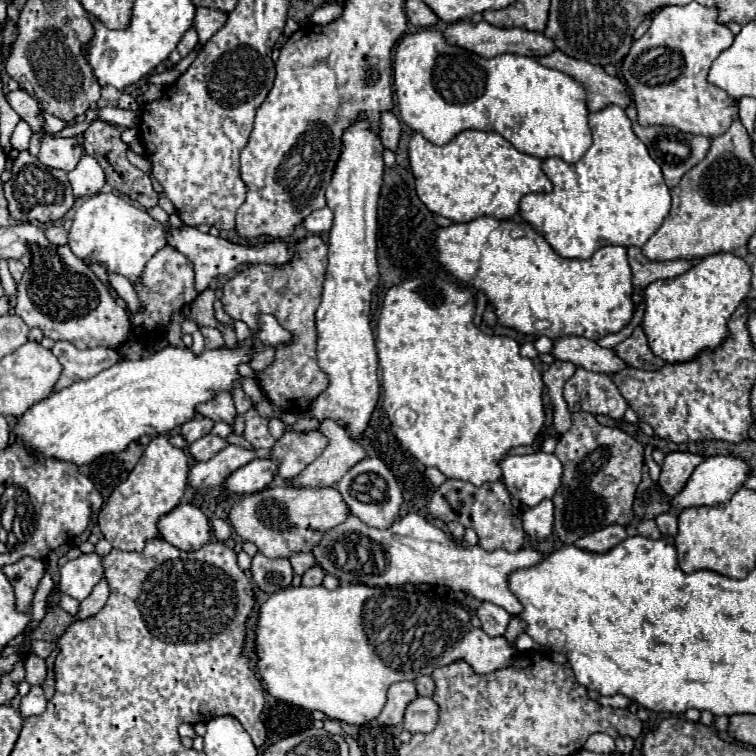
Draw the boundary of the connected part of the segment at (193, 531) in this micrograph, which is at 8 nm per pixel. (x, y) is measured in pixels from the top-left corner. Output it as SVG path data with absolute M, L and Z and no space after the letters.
M178 504L158 518L158 532L160 538L180 550L196 550L210 540L210 522L200 508Z

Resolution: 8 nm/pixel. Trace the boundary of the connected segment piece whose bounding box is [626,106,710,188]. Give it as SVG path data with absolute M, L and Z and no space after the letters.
M628 106L626 114L632 120L634 134L646 144L652 160L662 168L662 174L664 174L664 180L666 180L668 188L674 188L680 182L680 178L688 170L692 170L706 156L706 152L710 148L710 138L706 138L706 136L686 134L686 132L680 132L678 128L670 128L670 126L640 126L638 118L636 118L636 108L634 106Z

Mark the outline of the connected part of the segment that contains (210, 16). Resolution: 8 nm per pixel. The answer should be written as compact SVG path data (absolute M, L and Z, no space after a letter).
M196 8L194 16L194 28L198 32L200 44L206 44L214 32L222 28L226 20L226 14L220 10L210 10L210 8Z

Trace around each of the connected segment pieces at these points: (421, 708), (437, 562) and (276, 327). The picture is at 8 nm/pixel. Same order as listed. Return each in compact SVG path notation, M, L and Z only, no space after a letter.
M418 696L404 714L404 728L412 734L432 732L438 724L438 704L432 698Z
M348 512L346 520L340 526L326 530L322 534L320 542L310 550L310 554L314 556L316 564L320 568L324 568L324 572L336 576L340 580L340 584L366 584L366 586L400 586L400 584L424 584L424 582L426 584L440 584L440 586L452 588L454 592L460 592L460 590L468 592L482 602L492 602L492 604L504 608L510 616L518 616L524 608L522 608L520 600L516 598L516 594L510 590L508 576L516 570L538 566L548 556L548 554L544 554L540 550L532 550L532 548L522 548L522 550L510 554L510 552L500 550L500 548L494 552L488 552L478 544L476 546L464 546L462 542L454 540L444 530L440 530L438 526L428 522L424 516L414 514L414 512L410 512L406 516L398 516L394 520L394 524L390 528L384 528L384 530L366 526L358 516Z
M260 316L260 332L254 332L254 338L268 346L282 346L290 342L290 332L286 332L274 316Z

